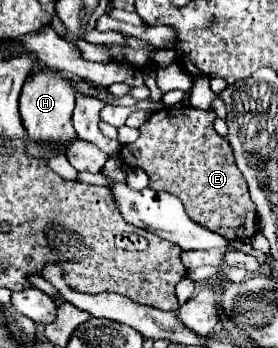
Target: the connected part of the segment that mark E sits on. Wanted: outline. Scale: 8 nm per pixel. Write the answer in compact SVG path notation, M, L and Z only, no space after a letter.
M162 108L152 112L152 116L140 126L140 138L132 144L122 146L122 160L128 168L142 168L146 170L150 178L150 188L154 190L164 190L170 194L176 194L188 212L192 220L202 224L204 228L224 236L226 240L234 238L252 238L258 228L256 228L256 212L254 212L254 202L250 200L246 180L242 172L236 166L234 152L230 144L214 130L214 120L216 112L214 110L198 110L198 108Z

